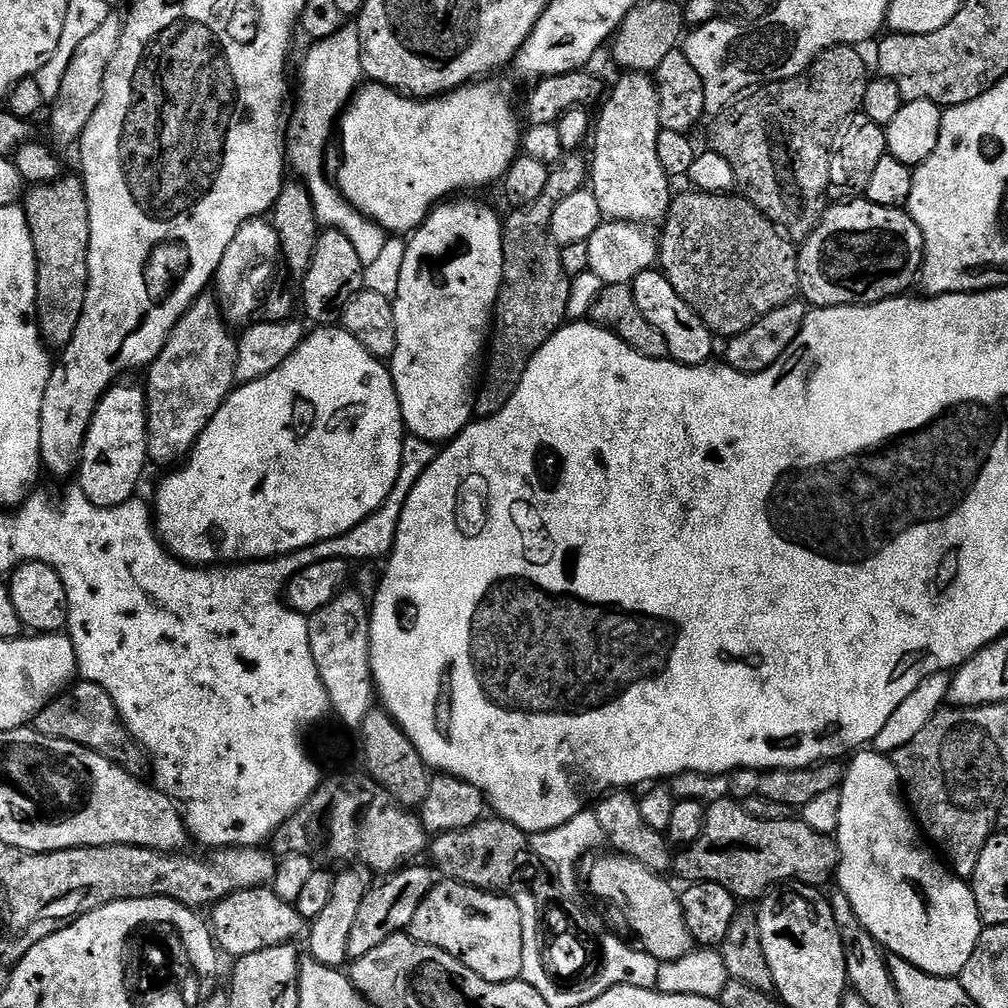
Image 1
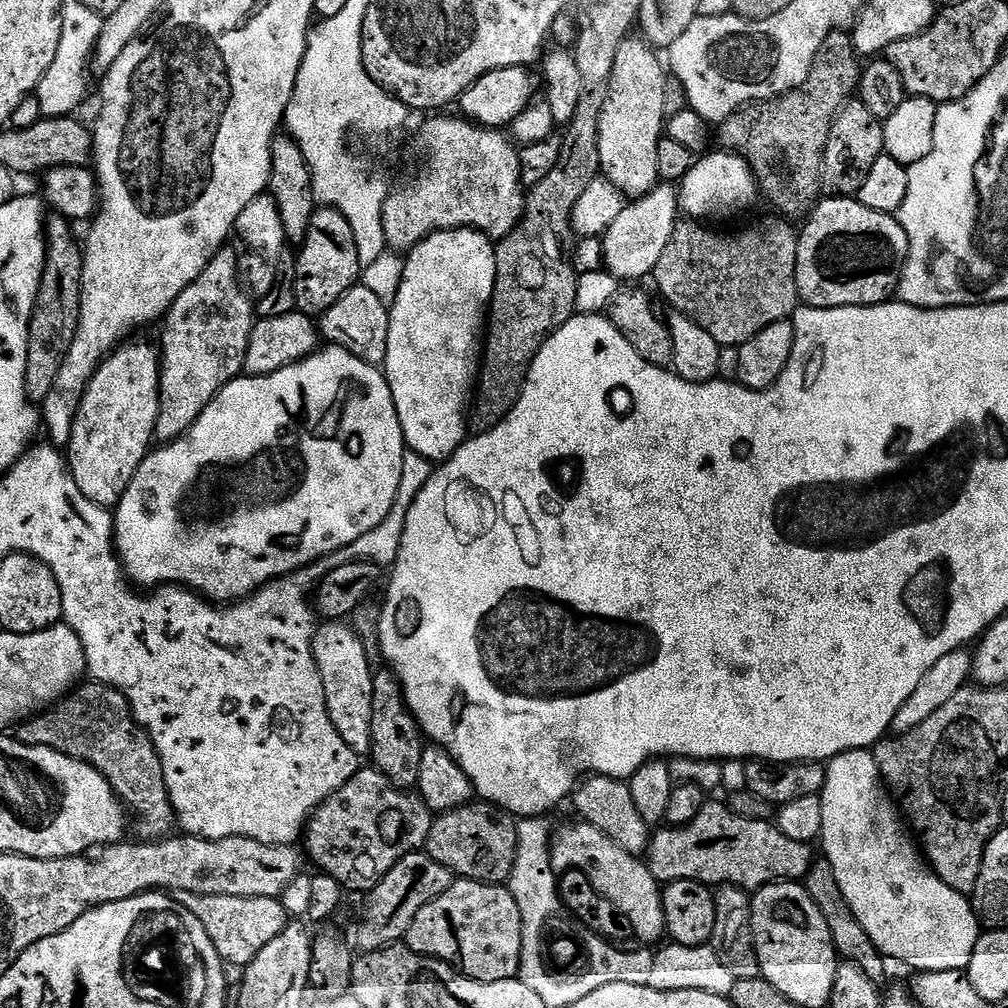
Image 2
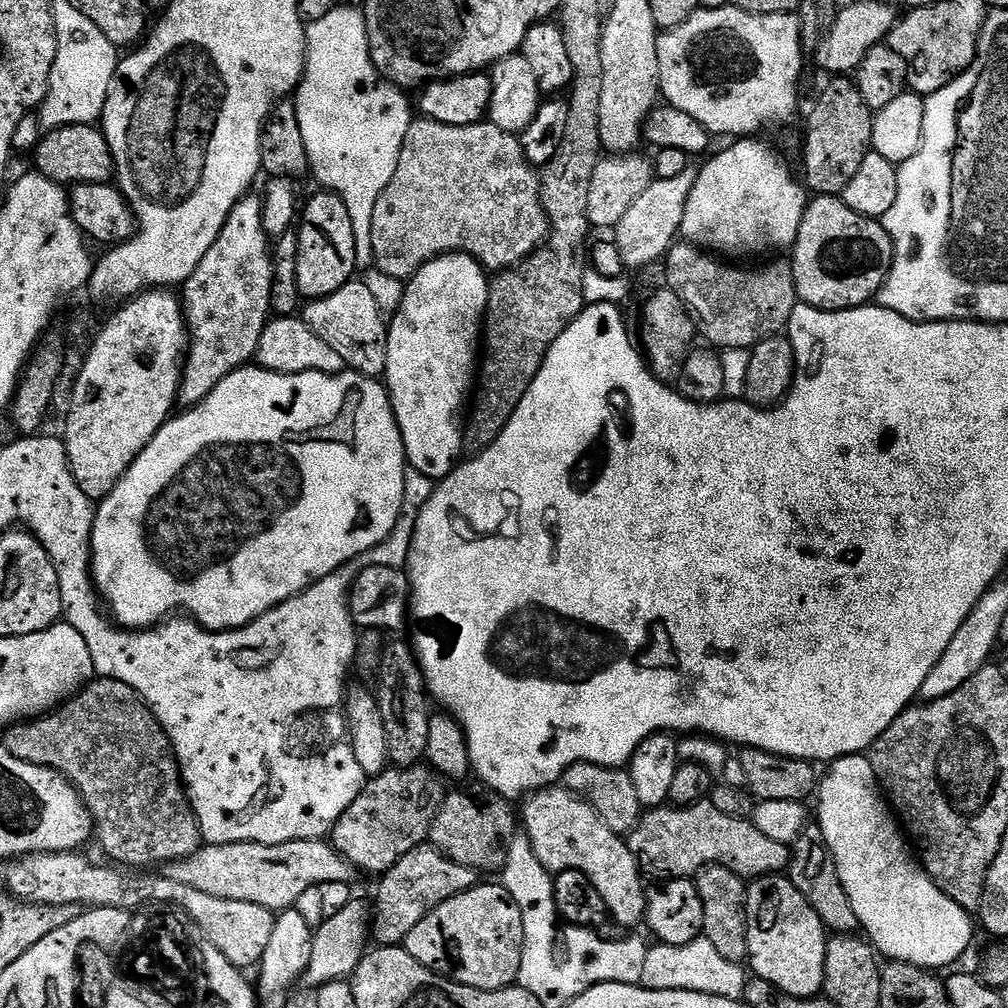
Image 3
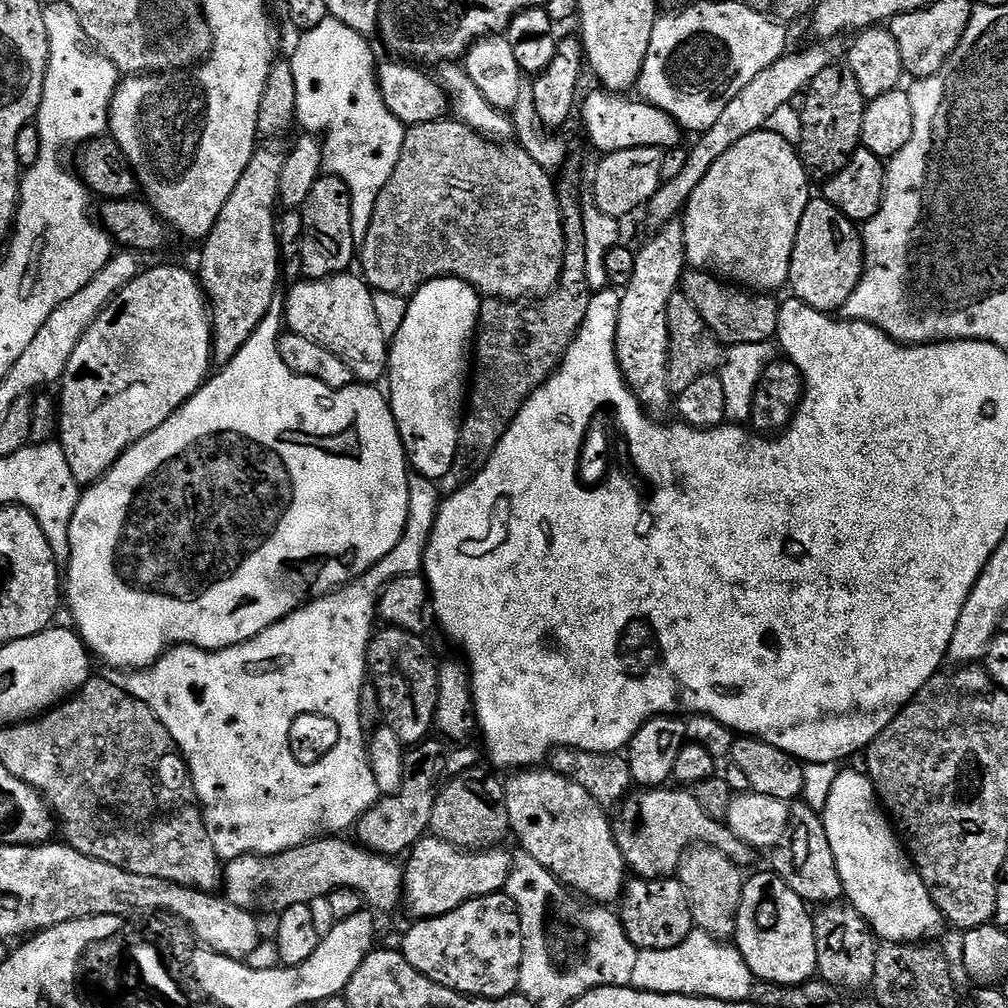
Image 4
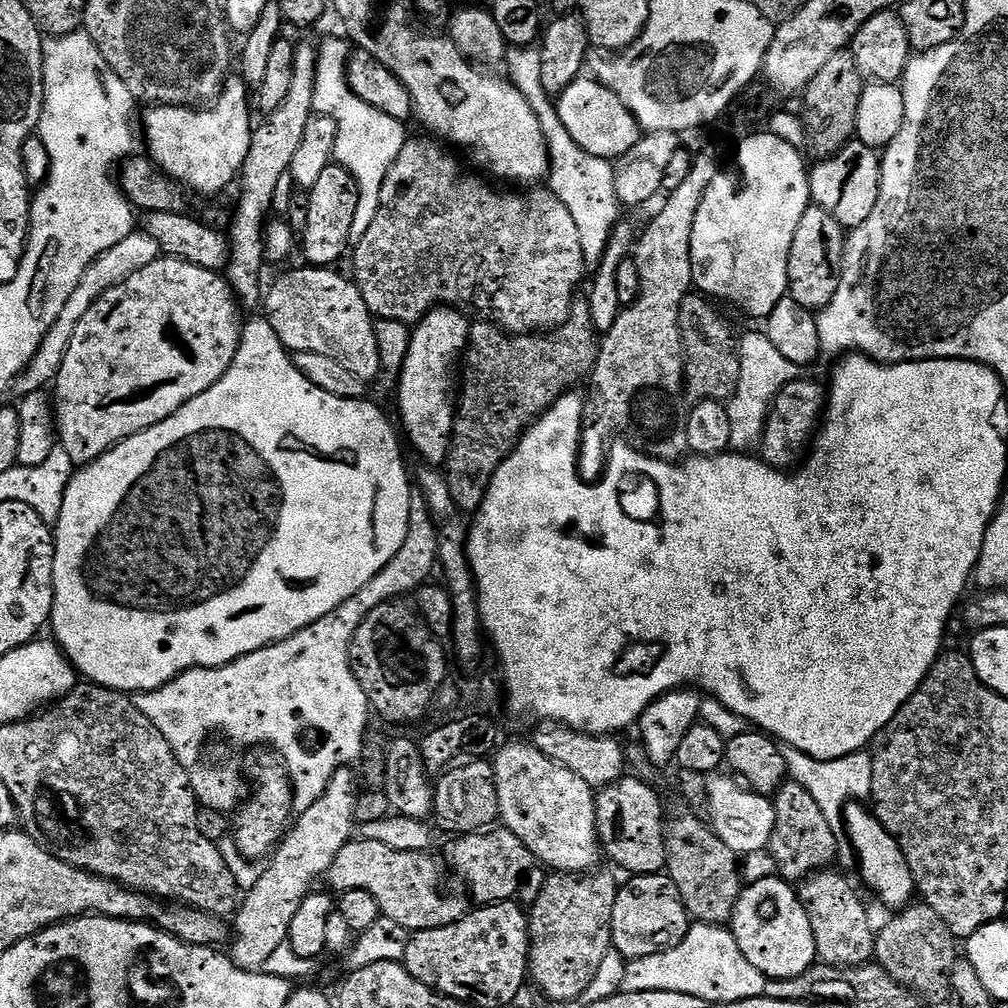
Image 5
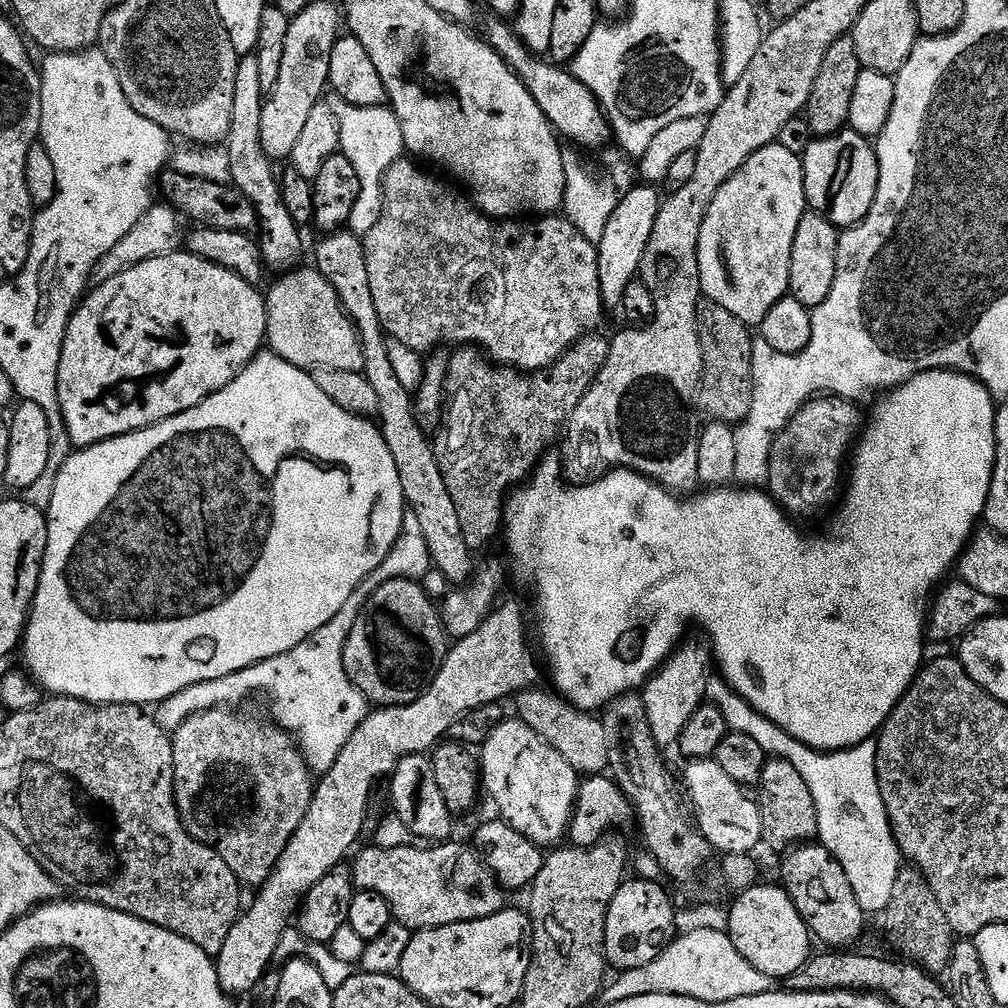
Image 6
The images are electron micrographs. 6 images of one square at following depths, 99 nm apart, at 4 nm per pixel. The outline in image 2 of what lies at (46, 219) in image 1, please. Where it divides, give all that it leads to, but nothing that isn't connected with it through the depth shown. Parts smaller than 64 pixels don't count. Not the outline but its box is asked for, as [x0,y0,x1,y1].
[24,214,84,402]

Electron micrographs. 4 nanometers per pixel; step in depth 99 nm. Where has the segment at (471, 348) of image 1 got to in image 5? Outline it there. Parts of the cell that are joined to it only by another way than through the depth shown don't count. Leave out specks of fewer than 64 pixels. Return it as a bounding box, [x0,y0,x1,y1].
[398,306,470,466]

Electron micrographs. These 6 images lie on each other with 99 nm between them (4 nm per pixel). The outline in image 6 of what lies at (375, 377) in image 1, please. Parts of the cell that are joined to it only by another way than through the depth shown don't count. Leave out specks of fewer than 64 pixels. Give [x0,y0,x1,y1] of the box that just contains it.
[22,350,406,706]

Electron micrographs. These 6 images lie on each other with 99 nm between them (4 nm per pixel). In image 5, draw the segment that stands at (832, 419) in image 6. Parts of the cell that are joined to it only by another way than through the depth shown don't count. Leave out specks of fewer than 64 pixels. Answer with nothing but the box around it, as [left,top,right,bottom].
[762,378,825,469]

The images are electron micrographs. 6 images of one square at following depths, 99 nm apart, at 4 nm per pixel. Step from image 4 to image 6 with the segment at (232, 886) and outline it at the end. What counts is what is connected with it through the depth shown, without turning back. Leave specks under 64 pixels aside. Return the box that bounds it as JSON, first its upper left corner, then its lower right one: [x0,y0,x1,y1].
[350,842,506,930]

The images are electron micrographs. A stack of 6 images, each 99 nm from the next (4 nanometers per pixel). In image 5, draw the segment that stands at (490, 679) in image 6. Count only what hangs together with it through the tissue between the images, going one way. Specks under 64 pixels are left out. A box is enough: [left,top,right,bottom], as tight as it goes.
[230,767,358,972]

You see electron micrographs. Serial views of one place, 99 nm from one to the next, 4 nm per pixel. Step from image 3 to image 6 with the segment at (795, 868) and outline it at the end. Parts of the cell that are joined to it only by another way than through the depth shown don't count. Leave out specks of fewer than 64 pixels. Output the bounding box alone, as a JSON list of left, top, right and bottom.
[758,759,819,850]

